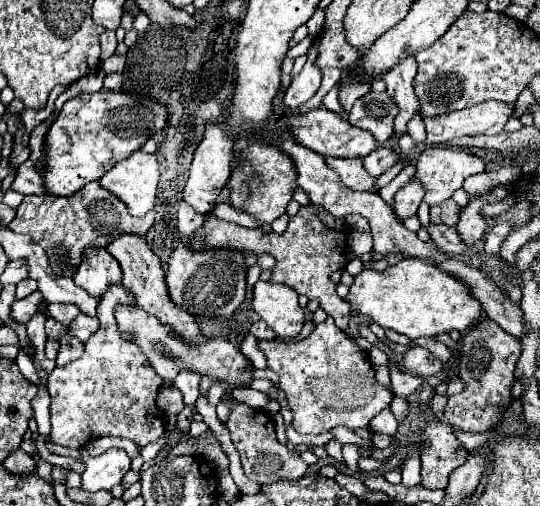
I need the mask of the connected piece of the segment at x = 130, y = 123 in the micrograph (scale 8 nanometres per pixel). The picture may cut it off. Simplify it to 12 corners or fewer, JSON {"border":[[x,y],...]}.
{"border":[[120,91],[64,103],[40,175],[72,195],[166,125]]}

